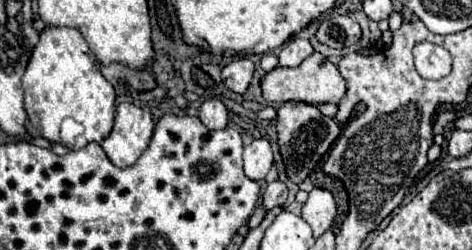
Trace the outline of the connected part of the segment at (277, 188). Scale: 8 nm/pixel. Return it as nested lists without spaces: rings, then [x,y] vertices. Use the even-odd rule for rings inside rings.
[[[275,180],[275,182],[267,184],[267,188],[263,192],[263,202],[261,204],[263,204],[265,212],[269,212],[275,206],[283,206],[285,200],[287,200],[287,186],[283,182]]]

